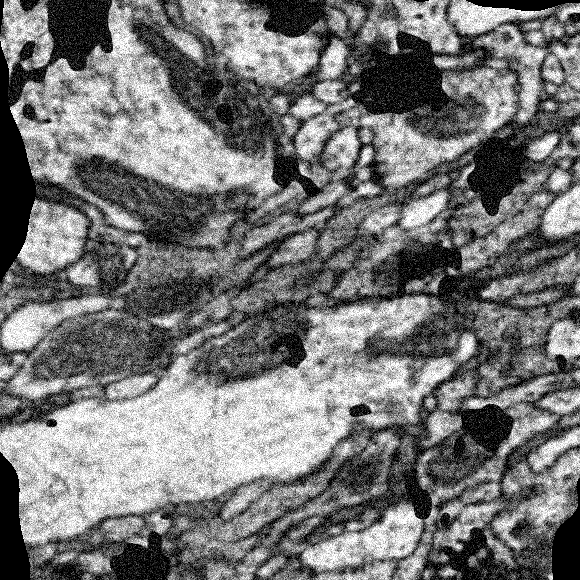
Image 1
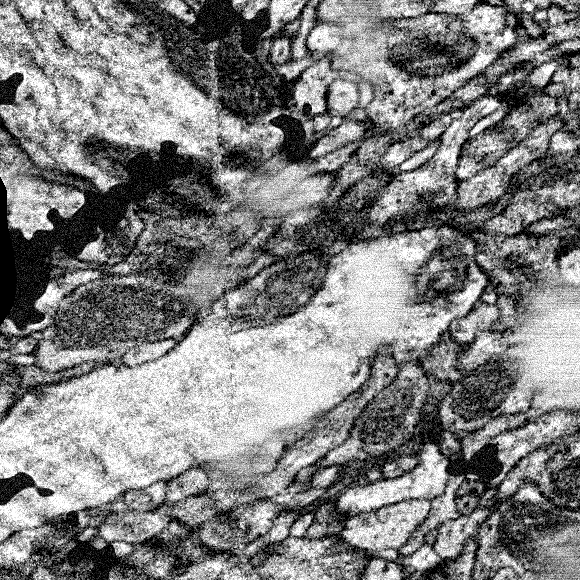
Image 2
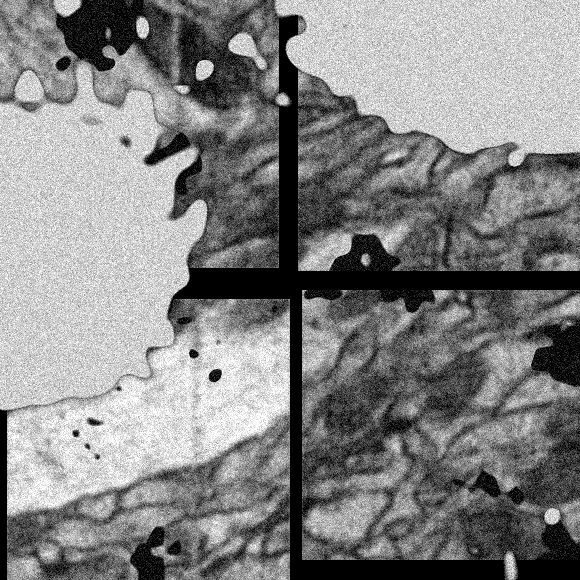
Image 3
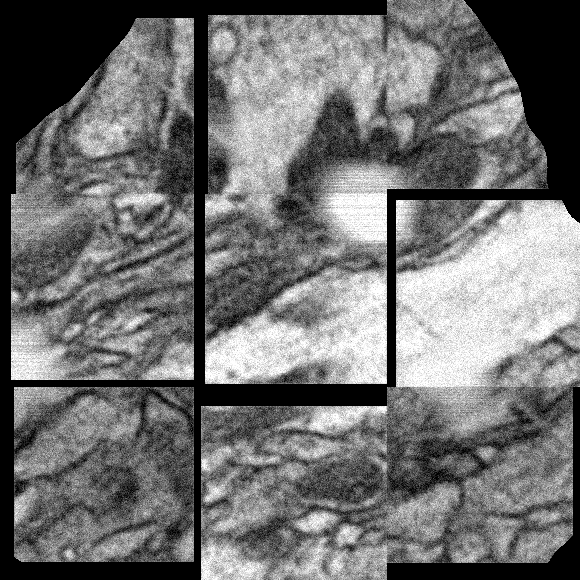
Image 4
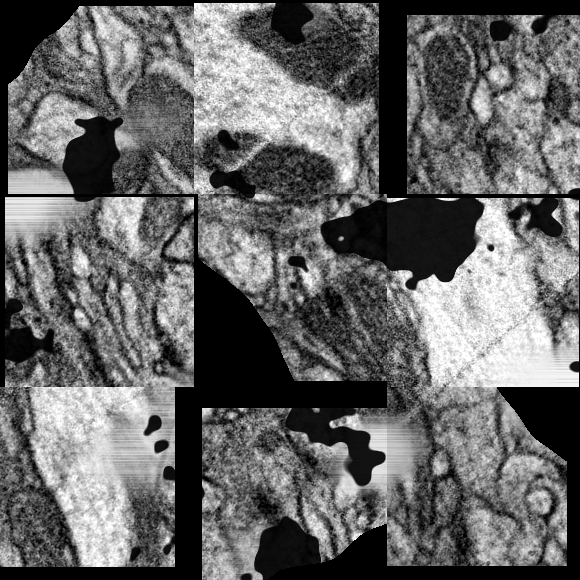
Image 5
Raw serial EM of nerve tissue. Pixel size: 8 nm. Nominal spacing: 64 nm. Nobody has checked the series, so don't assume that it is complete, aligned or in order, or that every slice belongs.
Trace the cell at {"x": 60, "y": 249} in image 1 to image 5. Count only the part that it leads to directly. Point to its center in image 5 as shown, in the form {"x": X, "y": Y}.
{"x": 68, "y": 133}

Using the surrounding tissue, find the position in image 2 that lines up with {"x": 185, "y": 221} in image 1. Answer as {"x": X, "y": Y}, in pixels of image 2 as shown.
{"x": 187, "y": 183}

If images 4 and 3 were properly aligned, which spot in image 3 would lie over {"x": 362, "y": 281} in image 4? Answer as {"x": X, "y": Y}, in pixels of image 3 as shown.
{"x": 213, "y": 319}

